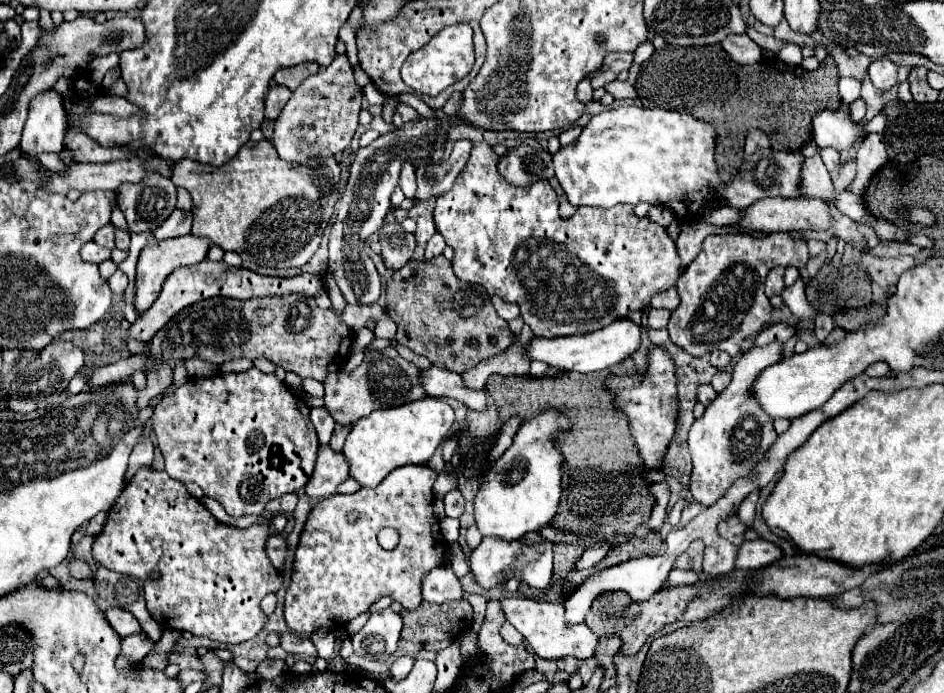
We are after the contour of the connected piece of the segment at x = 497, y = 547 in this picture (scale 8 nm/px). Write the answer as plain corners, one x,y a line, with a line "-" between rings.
538,531
528,533
528,537
522,537
520,541
500,541
500,537
484,537
470,555
470,571
484,591
500,587
508,579
516,579
518,583
526,583
528,587
542,591
552,579
552,543
542,539

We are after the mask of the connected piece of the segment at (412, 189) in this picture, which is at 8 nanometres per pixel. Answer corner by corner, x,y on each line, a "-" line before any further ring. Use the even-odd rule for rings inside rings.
404,165
402,175
400,175
400,189
404,191
408,199
416,197
418,185
416,185
416,175
414,175
414,165

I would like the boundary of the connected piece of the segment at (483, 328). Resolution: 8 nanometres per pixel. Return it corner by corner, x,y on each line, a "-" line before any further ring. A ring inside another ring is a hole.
444,255
420,263
408,261
396,271
386,287
386,313
398,327
396,341
400,345
424,355
432,365
458,375
502,353
514,341
508,323
498,317
490,295
480,285
460,281

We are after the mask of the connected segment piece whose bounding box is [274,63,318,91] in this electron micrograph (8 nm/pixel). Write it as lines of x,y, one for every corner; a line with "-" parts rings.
300,63
300,65
296,65
296,67
280,69
280,71
274,75
274,81
280,83
280,85
290,87
290,89
294,91
308,75
314,75
316,71
318,71
318,65
316,65
316,63

